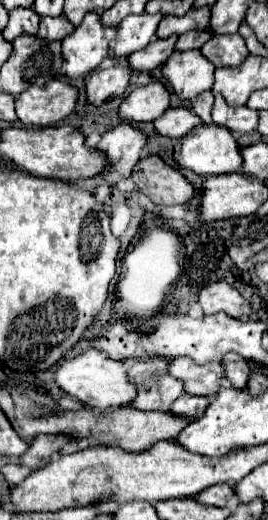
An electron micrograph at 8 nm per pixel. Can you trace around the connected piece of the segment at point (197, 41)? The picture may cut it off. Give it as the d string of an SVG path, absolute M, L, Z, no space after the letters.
M210 30L204 32L186 32L178 38L176 42L176 50L192 50L192 48L202 48L204 42L208 42L212 38Z

